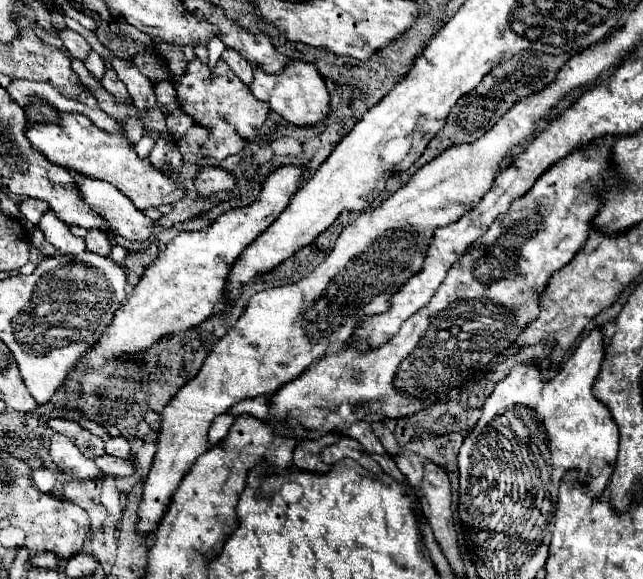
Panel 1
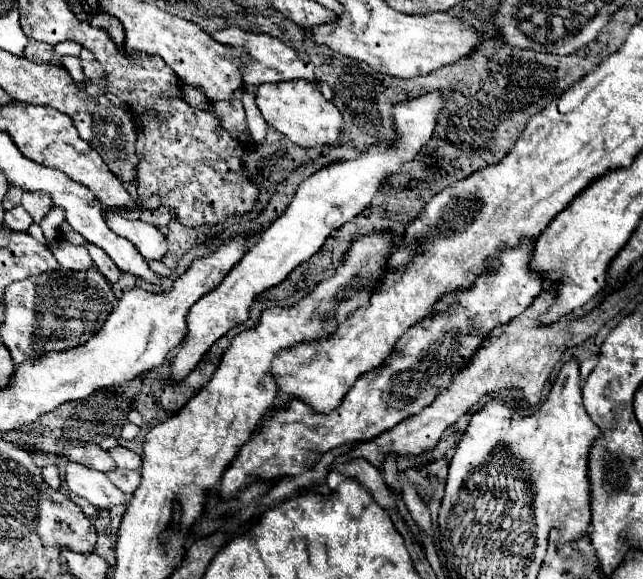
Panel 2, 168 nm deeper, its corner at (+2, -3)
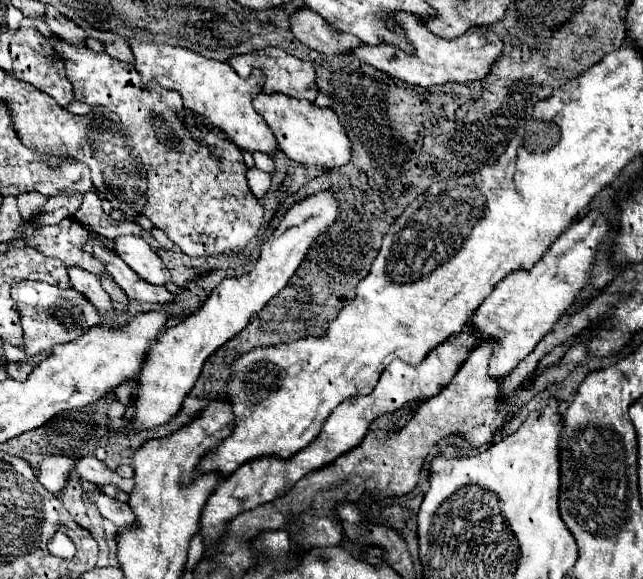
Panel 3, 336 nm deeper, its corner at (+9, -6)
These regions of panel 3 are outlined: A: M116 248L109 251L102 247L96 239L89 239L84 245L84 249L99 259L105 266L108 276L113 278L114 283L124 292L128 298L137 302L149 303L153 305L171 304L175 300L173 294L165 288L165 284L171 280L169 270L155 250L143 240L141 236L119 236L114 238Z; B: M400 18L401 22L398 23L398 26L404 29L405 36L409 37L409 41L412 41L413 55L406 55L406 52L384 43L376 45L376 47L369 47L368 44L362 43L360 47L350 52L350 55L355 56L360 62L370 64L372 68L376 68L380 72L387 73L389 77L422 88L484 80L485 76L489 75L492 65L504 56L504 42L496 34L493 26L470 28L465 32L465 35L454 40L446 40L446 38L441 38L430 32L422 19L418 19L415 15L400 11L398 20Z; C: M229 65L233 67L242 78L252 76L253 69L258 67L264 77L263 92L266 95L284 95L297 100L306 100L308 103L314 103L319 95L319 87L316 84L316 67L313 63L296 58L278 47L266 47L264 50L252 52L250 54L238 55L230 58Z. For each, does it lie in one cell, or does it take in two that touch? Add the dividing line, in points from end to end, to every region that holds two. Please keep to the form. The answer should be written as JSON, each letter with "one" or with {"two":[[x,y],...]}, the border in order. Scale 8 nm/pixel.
{"A":{"two":[[113,251],[142,279],[155,286],[163,287]]},"B":"one","C":"one"}

